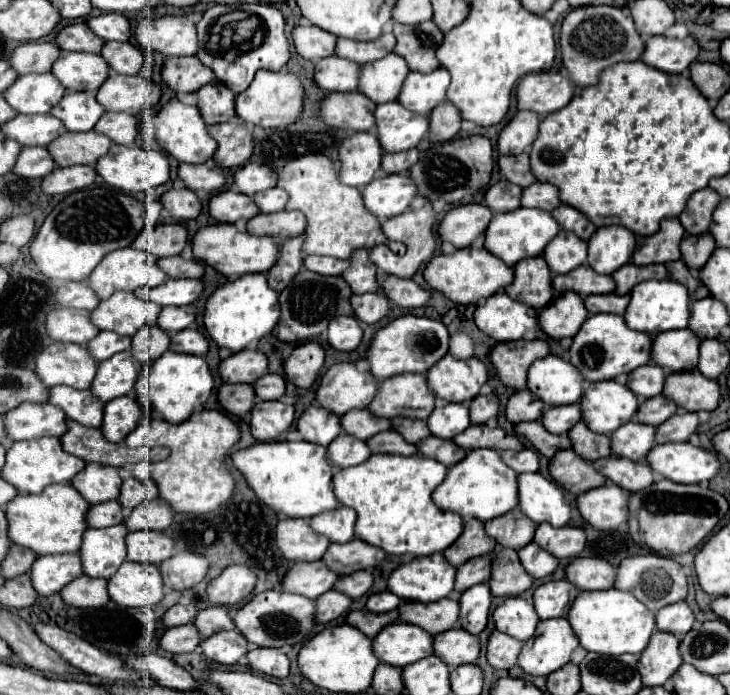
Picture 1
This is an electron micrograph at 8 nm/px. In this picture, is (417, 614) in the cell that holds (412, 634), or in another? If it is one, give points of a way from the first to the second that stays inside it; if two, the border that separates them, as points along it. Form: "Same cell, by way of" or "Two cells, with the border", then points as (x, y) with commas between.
Two cells, with the border (400, 620), (418, 625), (421, 629), (434, 636)

